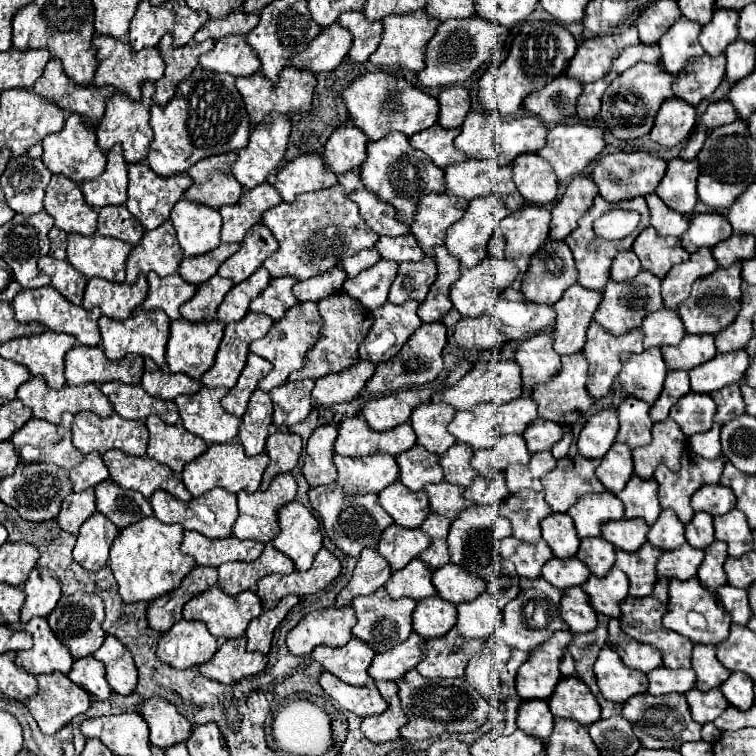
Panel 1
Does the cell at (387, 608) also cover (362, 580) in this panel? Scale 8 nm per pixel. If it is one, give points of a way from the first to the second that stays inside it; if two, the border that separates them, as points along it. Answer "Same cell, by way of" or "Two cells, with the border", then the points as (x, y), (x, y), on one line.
Two cells, with the border (351, 605), (352, 600), (355, 600), (357, 597), (373, 594), (374, 592), (376, 592), (376, 590), (379, 590), (380, 588), (384, 587)

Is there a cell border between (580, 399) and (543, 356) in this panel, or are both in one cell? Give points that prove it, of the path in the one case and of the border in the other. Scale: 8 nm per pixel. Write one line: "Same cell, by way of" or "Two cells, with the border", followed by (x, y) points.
Two cells, with the border (531, 397), (535, 385), (541, 383), (548, 383), (560, 371), (561, 357)

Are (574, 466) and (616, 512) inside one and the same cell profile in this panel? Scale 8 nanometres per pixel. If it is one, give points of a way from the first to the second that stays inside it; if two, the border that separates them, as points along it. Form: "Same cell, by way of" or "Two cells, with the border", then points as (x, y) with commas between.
Two cells, with the border (567, 513), (567, 511), (572, 506), (574, 506), (574, 504), (577, 504), (578, 500), (583, 499), (585, 495), (593, 495), (601, 491), (606, 491)

